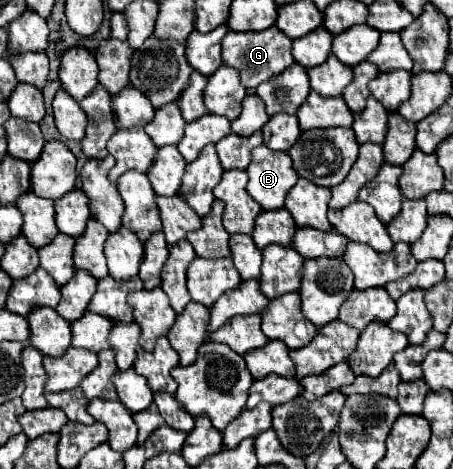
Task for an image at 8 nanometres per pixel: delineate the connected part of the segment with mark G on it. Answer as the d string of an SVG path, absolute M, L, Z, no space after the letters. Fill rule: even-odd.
M276 25L260 31L260 33L232 33L228 31L222 39L222 59L224 65L234 67L240 75L242 85L248 91L254 91L264 79L270 79L272 75L278 75L286 67L294 63L292 57L292 39L288 39Z

